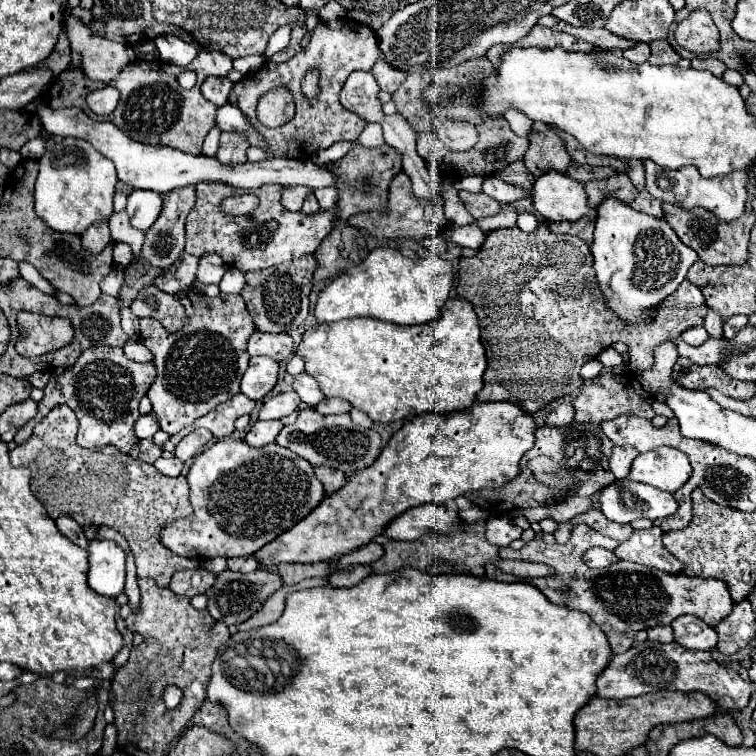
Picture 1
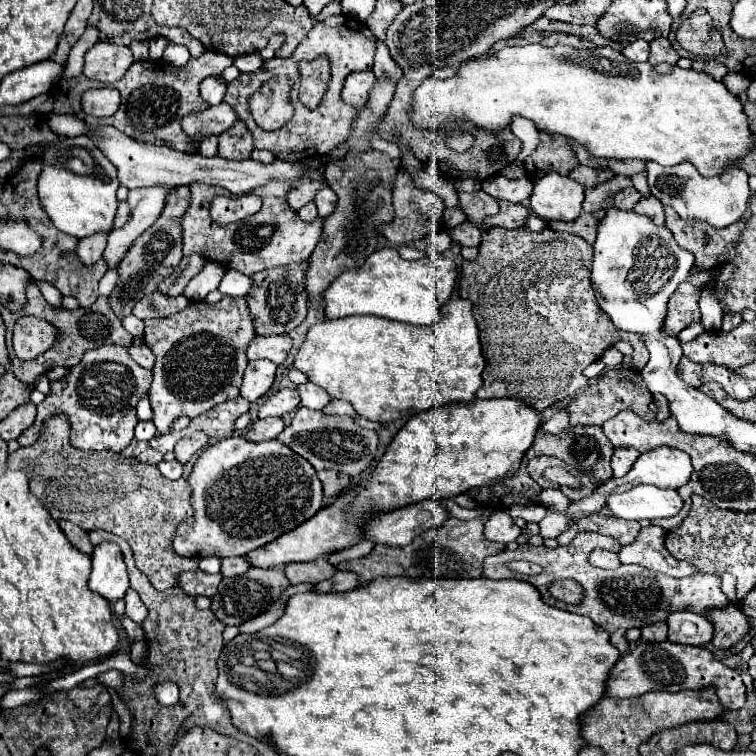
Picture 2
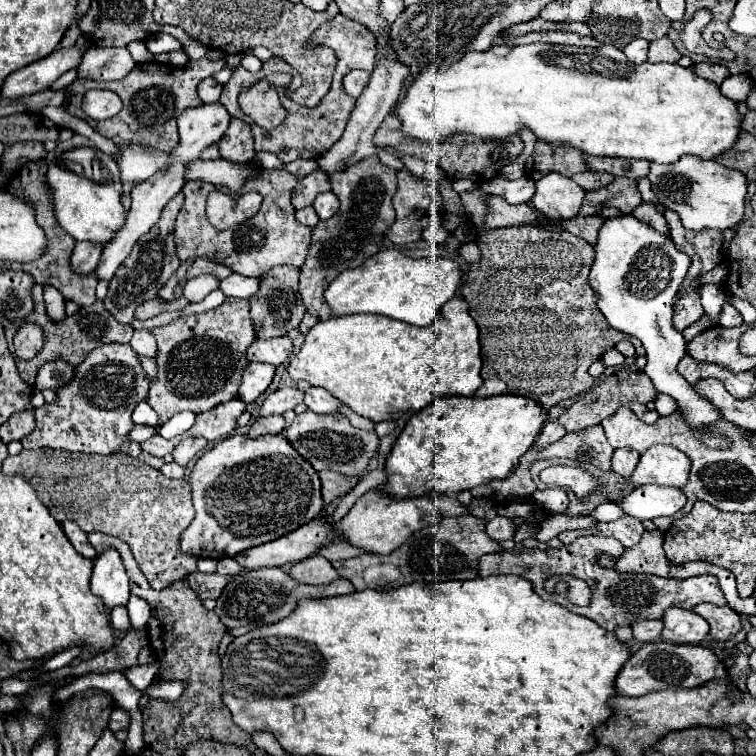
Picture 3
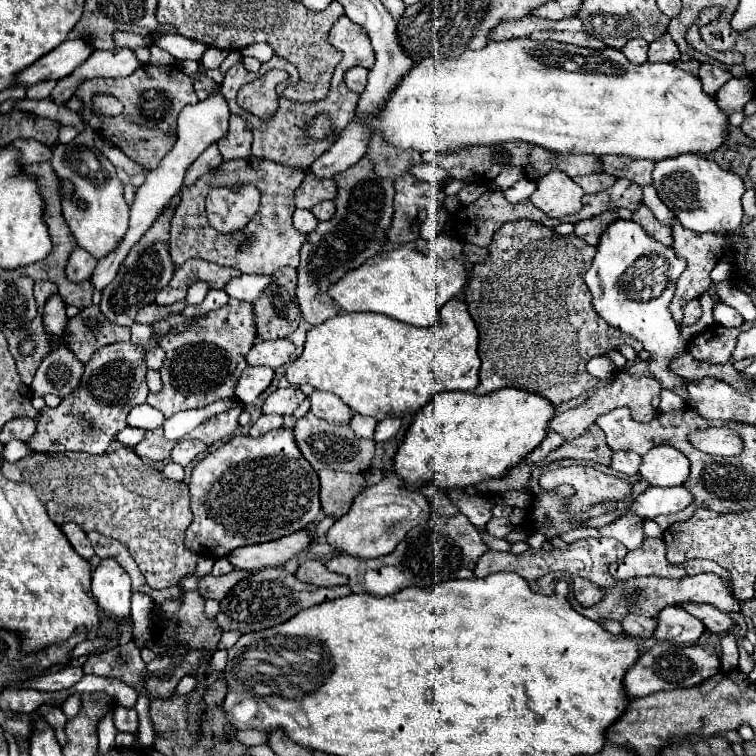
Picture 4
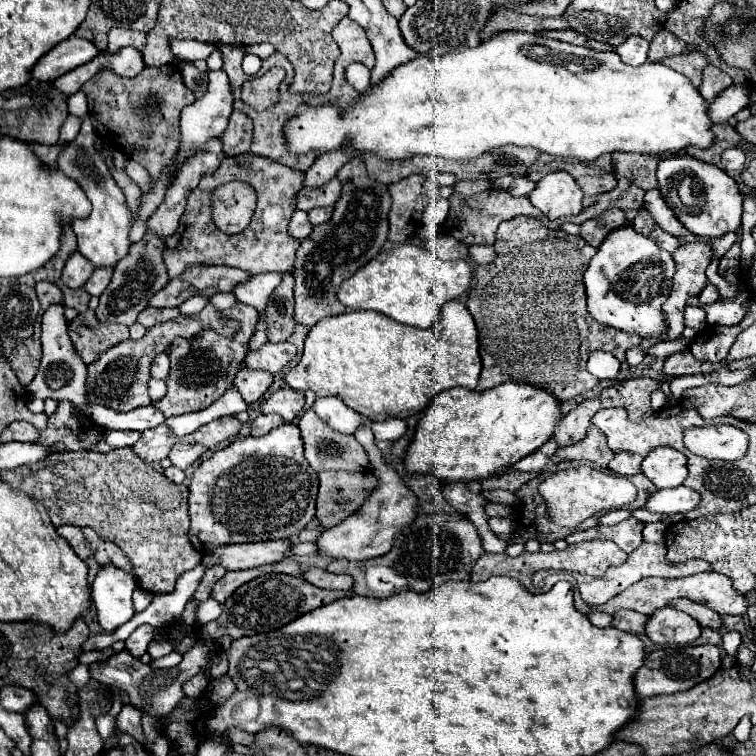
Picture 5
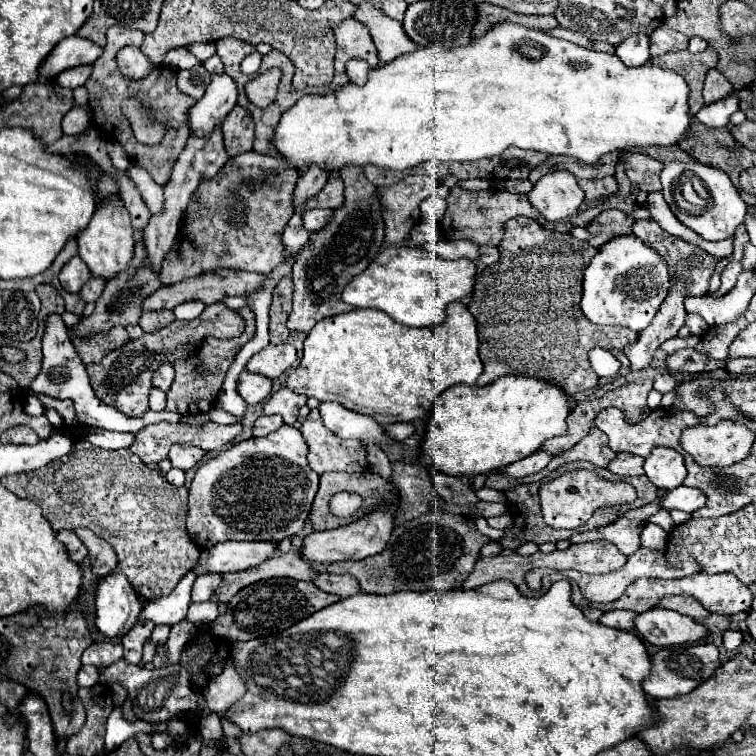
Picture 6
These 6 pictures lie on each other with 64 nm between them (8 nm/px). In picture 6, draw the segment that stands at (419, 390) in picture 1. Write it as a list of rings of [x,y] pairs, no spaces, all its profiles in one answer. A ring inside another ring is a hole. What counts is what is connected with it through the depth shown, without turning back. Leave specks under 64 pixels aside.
[[[452,302],[448,308],[446,308],[446,320],[442,324],[436,324],[432,328],[410,328],[410,326],[404,326],[404,324],[398,324],[394,322],[388,314],[384,314],[382,310],[352,310],[352,312],[346,312],[346,314],[340,314],[340,316],[330,316],[322,322],[318,322],[310,334],[306,336],[304,340],[304,358],[300,362],[300,366],[296,370],[292,370],[288,374],[288,380],[286,380],[286,386],[290,390],[294,390],[296,394],[306,394],[306,396],[314,396],[318,398],[320,402],[338,402],[340,406],[352,410],[352,412],[360,412],[360,414],[366,414],[366,416],[372,416],[376,418],[382,426],[384,424],[394,424],[394,422],[412,422],[412,420],[418,420],[418,418],[430,418],[430,410],[434,408],[438,396],[454,386],[454,384],[476,384],[476,378],[482,374],[482,360],[478,356],[478,332],[476,332],[476,322],[474,322],[474,316],[470,314],[470,310],[466,308],[464,302]]]

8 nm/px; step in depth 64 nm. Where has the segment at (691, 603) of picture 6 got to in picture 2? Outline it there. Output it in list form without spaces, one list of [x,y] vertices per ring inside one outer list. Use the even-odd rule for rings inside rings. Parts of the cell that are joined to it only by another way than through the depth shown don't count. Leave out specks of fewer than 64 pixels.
[[[726,604],[722,610],[706,610],[706,618],[714,626],[712,644],[716,648],[732,648],[734,644],[742,642],[750,630],[746,616],[734,604]]]

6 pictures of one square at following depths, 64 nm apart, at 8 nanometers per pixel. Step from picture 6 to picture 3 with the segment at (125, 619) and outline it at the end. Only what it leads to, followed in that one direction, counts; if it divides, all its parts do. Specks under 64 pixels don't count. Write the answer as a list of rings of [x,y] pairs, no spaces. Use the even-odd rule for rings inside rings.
[[[116,550],[98,554],[90,586],[92,592],[102,598],[106,608],[112,610],[116,606],[126,606],[130,598],[130,580]]]

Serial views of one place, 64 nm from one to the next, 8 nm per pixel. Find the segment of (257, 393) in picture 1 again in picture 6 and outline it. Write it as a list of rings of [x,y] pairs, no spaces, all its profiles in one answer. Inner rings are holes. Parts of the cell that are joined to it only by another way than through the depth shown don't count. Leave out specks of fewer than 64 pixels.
[[[244,370],[238,378],[238,394],[242,396],[242,400],[252,406],[252,404],[260,404],[262,400],[268,398],[270,390],[272,390],[272,380],[268,380],[266,376],[260,374],[252,374],[248,370]]]

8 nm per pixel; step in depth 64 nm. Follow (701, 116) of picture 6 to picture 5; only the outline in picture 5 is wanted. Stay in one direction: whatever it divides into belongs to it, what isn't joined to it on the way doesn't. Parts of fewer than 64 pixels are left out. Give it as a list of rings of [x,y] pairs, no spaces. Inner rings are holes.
[[[746,84],[742,86],[730,86],[726,88],[726,92],[720,94],[720,98],[716,98],[710,106],[708,106],[708,118],[714,124],[722,124],[728,118],[732,118],[736,112],[740,112],[748,102],[748,88]]]

